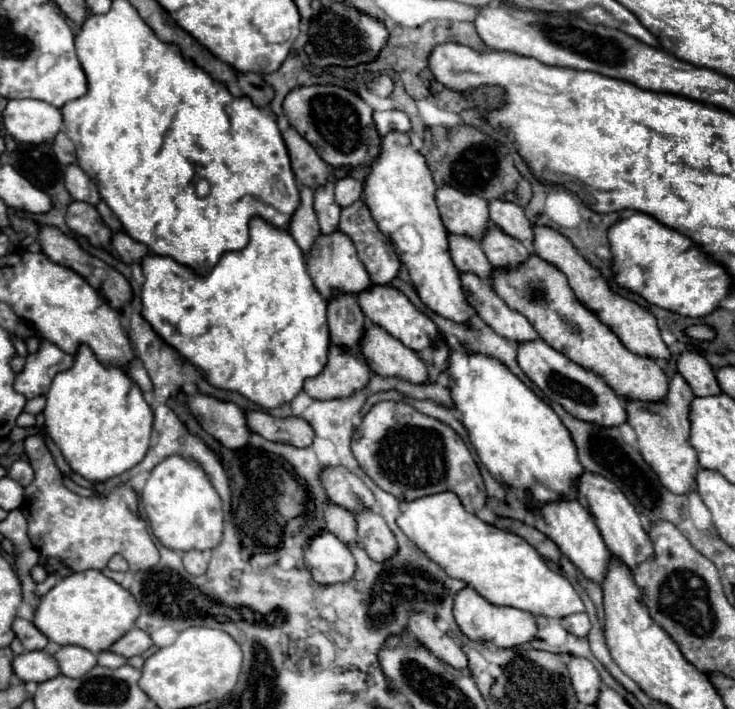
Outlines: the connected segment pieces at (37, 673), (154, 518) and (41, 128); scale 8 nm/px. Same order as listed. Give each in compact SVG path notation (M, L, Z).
M44 650L18 654L12 662L12 668L14 668L14 674L22 682L44 682L44 680L58 676L58 672L60 672L52 654L48 654Z
M168 456L152 472L142 490L142 504L146 508L152 534L162 546L174 552L212 550L220 544L224 534L222 500L212 488L204 470L182 456Z
M8 100L4 112L4 126L10 136L14 136L22 144L42 144L42 142L54 142L54 136L62 130L62 112L42 100Z

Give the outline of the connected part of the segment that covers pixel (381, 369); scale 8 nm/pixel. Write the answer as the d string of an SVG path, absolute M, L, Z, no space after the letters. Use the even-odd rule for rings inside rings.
M380 326L366 330L362 338L362 354L378 376L398 376L412 384L430 382L426 362Z

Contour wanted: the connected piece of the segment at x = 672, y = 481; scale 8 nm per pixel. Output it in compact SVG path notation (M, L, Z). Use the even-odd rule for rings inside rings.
M680 374L670 382L666 402L646 404L646 402L628 402L628 424L638 436L638 448L650 468L658 474L660 482L674 494L690 494L696 488L698 474L698 454L690 446L690 404L694 394Z

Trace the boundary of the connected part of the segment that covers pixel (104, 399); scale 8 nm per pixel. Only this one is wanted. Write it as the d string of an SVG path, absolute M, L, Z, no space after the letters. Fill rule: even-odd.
M80 346L74 366L54 378L46 400L46 434L82 478L106 482L134 468L146 456L152 432L150 406L124 370L104 368L88 346Z

